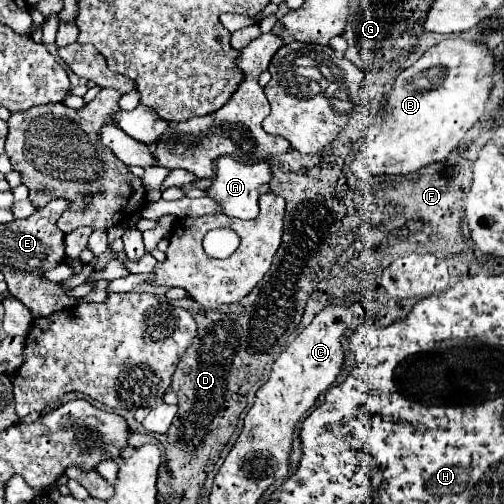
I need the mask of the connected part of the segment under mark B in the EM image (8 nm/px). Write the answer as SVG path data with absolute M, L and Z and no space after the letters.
M447 38L429 48L413 66L397 76L385 102L381 132L371 142L363 144L363 148L357 152L355 160L351 162L353 174L361 182L367 182L371 176L407 176L429 164L445 162L447 156L457 148L459 140L485 112L485 100L493 88L493 78L489 78L489 72L493 70L493 56L485 44L465 42L461 38Z

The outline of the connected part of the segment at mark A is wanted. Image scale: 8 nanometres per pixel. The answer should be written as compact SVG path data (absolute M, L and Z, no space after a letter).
M223 156L217 160L215 166L215 180L213 184L205 190L205 194L219 206L221 214L231 216L231 218L241 218L241 220L253 220L259 214L259 186L267 184L271 180L271 170L265 162L259 164L241 164L229 156Z

